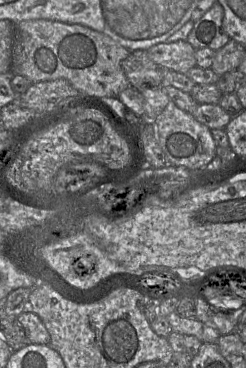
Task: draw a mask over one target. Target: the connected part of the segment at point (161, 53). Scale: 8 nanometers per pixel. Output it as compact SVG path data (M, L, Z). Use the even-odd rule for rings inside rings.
M188 41L160 43L147 50L149 57L161 67L186 74L196 65L196 49Z

